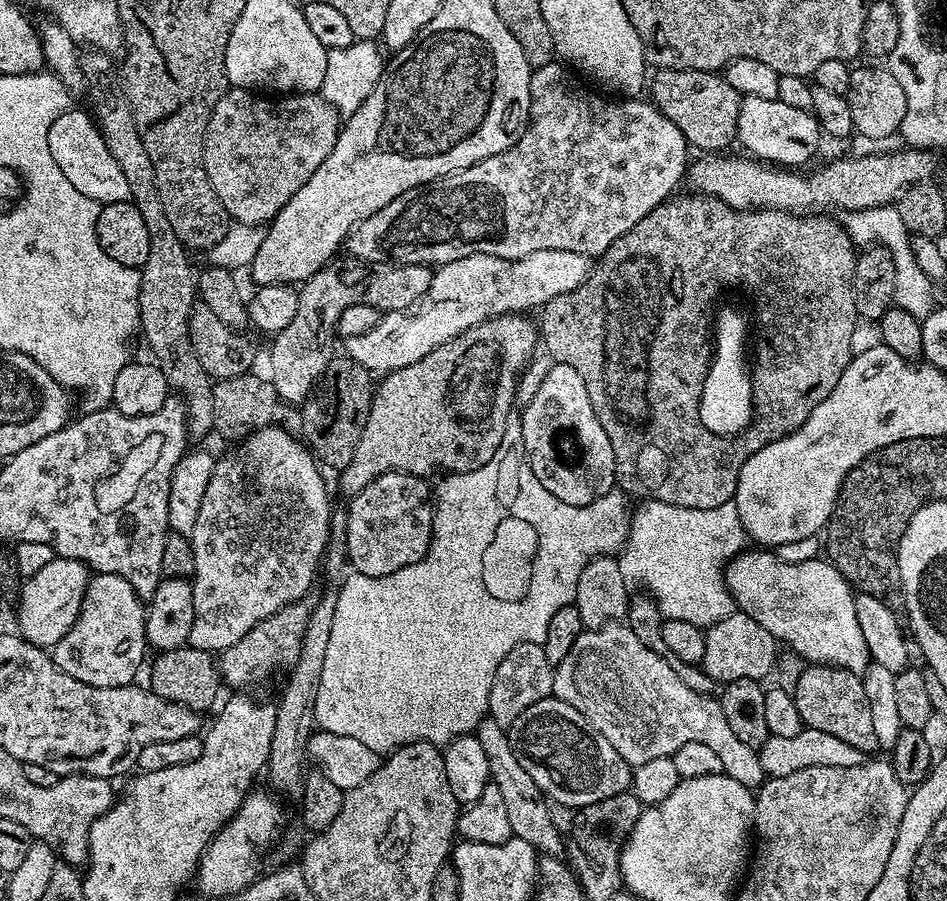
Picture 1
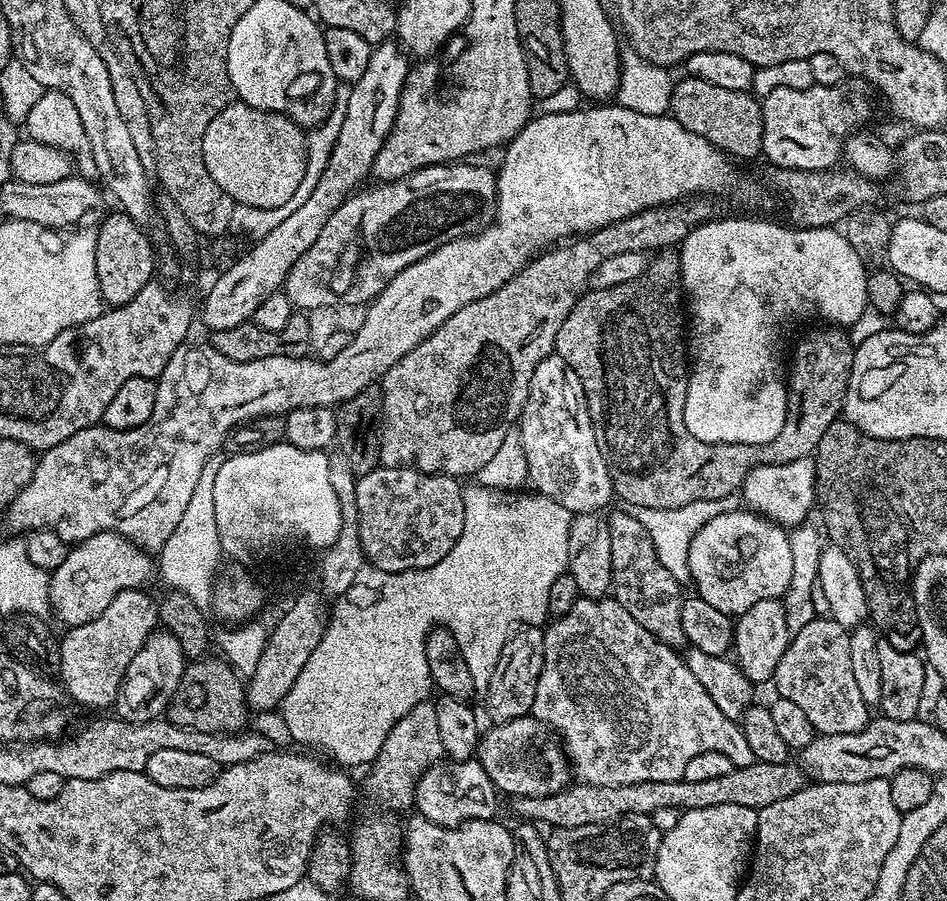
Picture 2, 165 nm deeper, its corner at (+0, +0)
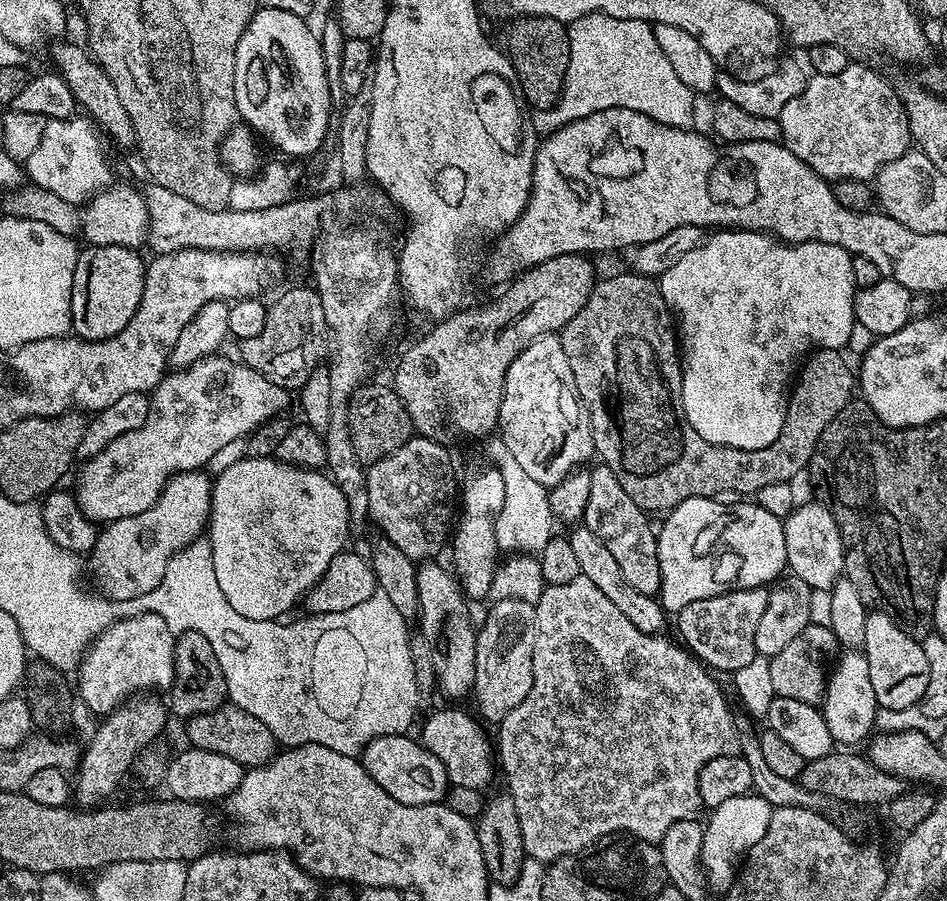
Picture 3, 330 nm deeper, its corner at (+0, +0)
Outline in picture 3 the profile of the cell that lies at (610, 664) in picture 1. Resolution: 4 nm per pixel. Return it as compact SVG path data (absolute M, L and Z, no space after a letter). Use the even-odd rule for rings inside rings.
M580 575L572 582L547 585L534 603L534 686L530 686L530 694L526 694L522 703L514 706L514 710L510 710L510 714L506 714L506 718L498 724L498 764L504 767L504 780L508 783L506 791L514 798L514 806L518 810L518 826L522 826L525 857L551 862L563 856L575 856L583 848L589 848L594 841L613 834L627 834L637 836L640 840L659 842L674 822L697 819L701 815L699 812L702 812L698 794L698 774L702 774L702 766L706 766L710 758L734 756L738 752L736 720L716 685L717 677L675 639L667 640L664 634L642 634L642 630L632 625L616 609L614 602L610 602L610 598L606 598L606 594L602 594L602 590L590 582L590 578Z

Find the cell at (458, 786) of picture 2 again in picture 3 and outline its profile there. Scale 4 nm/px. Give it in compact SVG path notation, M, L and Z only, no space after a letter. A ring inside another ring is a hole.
M401 734L398 736L379 736L374 738L362 753L362 763L365 770L398 802L406 806L422 806L423 804L441 803L449 795L450 785L446 766L434 758L434 754L424 748L419 739L411 735Z

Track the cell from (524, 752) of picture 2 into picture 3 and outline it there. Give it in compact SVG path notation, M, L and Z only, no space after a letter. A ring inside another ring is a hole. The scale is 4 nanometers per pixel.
M460 706L448 707L452 708L440 708L427 718L418 738L424 748L434 754L434 758L438 758L442 766L446 766L448 783L452 788L487 789L487 784L492 780L492 764L494 768L493 741L491 744L487 734L480 729L479 719L476 721L467 716Z

